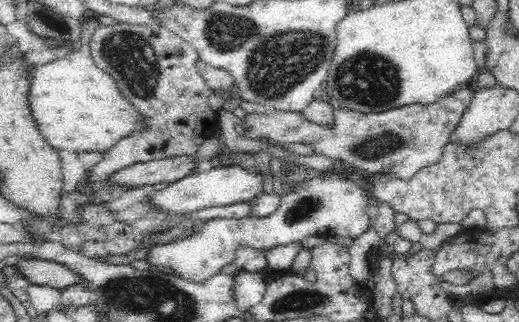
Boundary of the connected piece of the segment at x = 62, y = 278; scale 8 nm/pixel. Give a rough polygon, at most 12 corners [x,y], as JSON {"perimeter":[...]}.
{"perimeter":[[21,259],[16,268],[30,284],[61,291],[87,285],[55,262]]}

